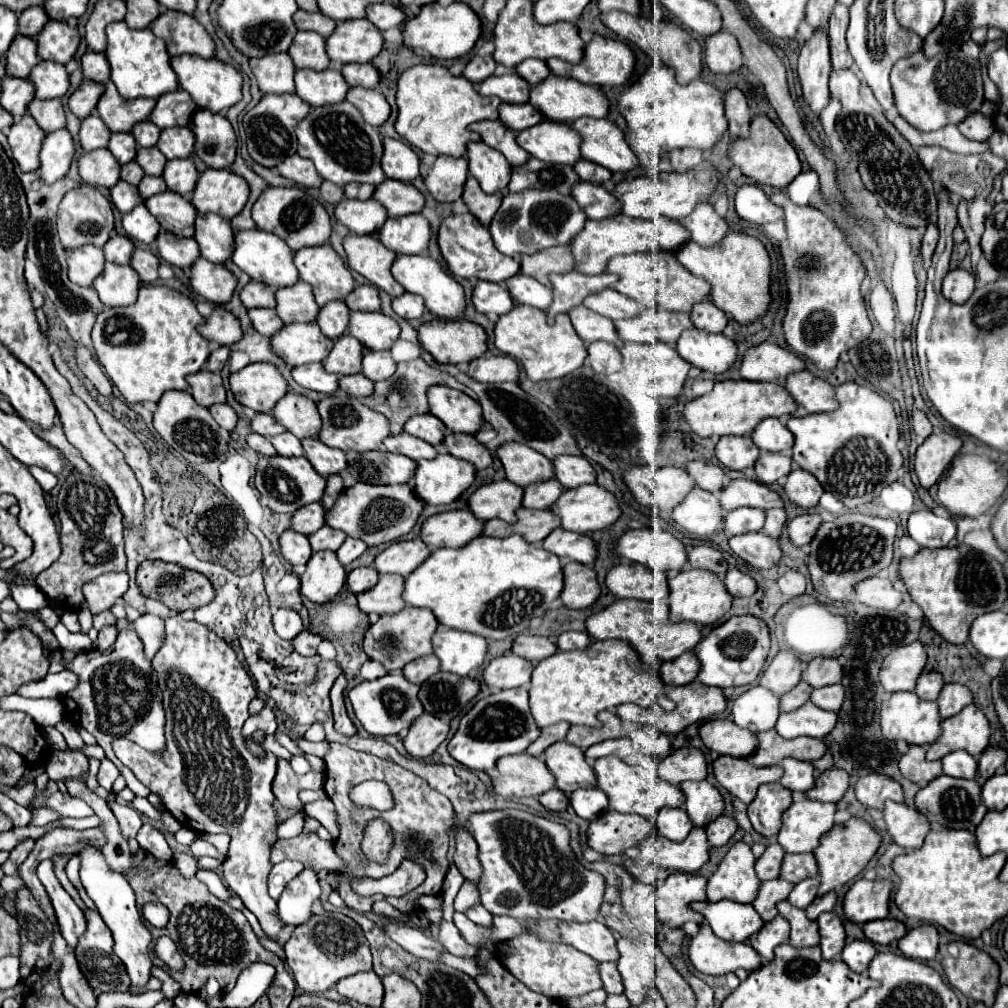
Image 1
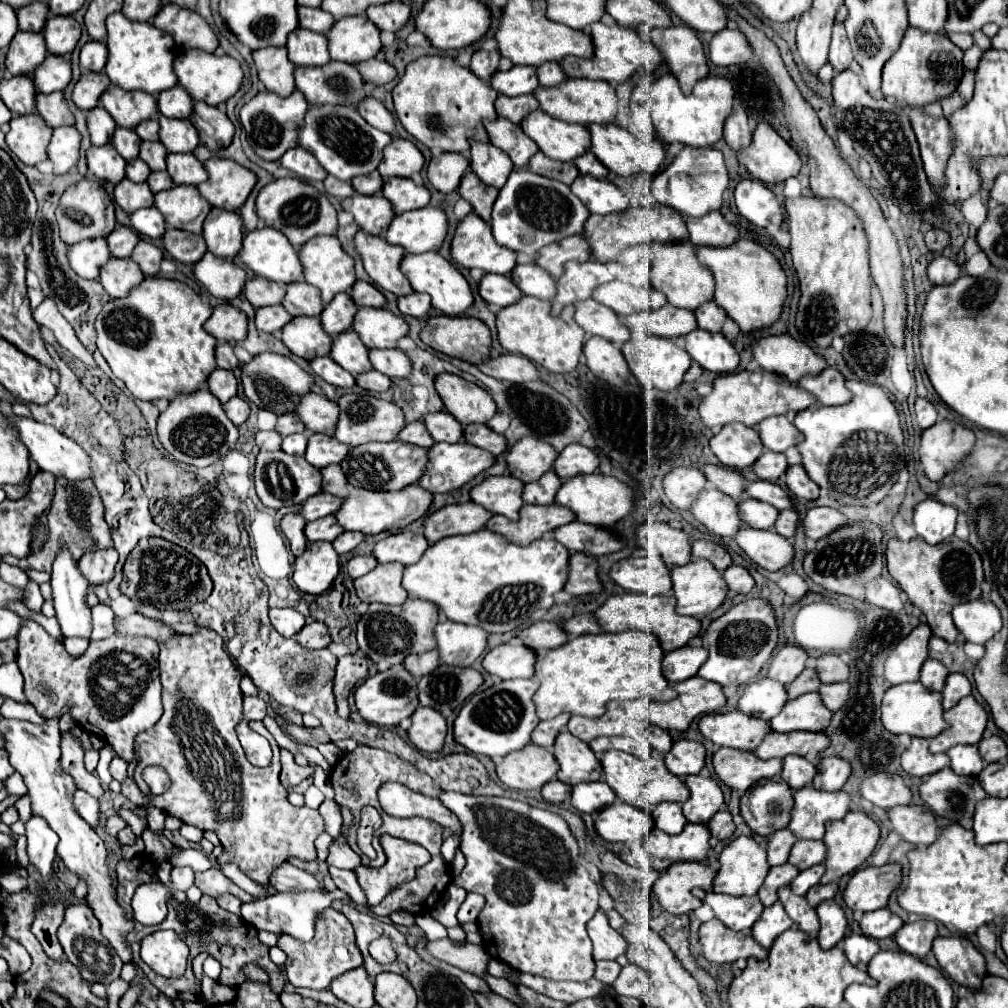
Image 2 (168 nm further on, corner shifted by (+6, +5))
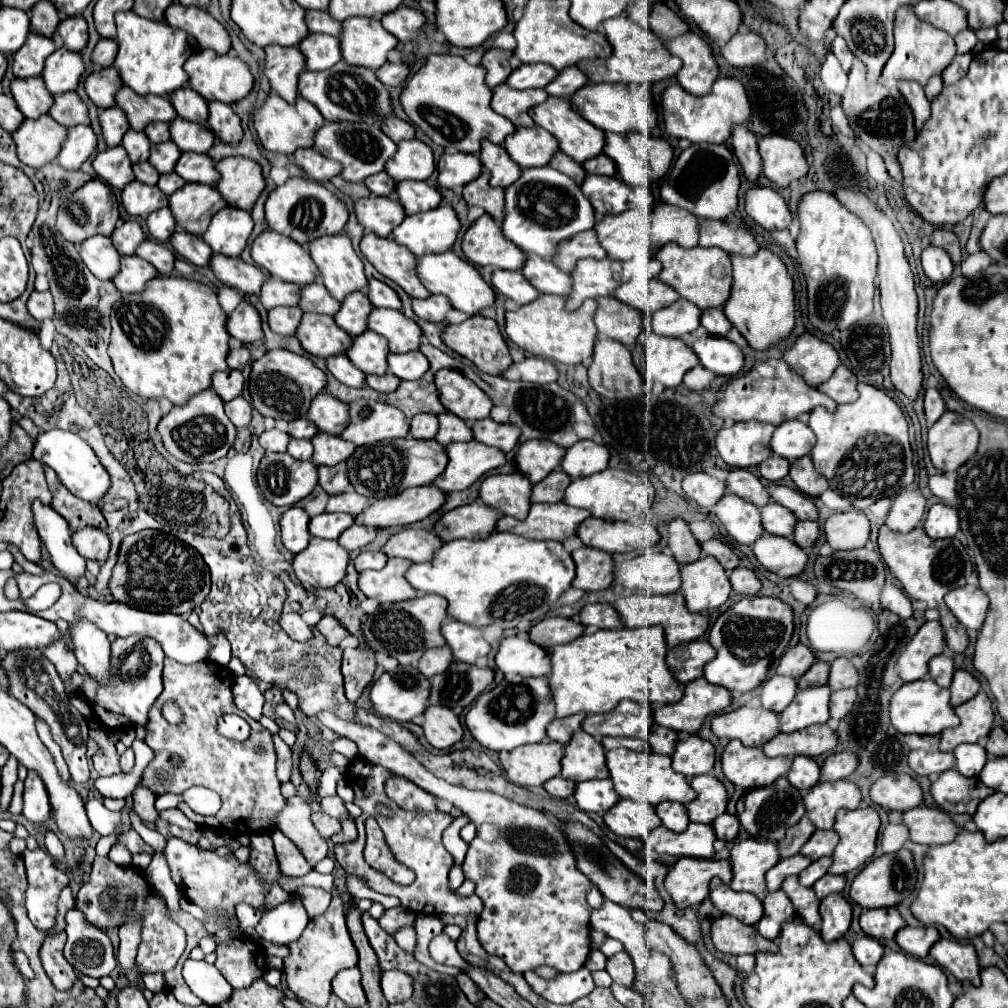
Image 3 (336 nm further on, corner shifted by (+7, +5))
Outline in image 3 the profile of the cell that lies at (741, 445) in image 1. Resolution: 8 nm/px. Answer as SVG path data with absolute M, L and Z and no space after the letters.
M736 422L724 426L716 436L716 450L732 468L750 468L766 460L770 450L772 424L764 422Z

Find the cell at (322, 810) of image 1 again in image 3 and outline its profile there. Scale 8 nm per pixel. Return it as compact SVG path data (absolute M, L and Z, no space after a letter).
M332 796L332 798L322 798L320 800L320 810L332 818L338 818L338 820L346 820L348 816L348 810L344 806L344 802L338 798L338 796Z

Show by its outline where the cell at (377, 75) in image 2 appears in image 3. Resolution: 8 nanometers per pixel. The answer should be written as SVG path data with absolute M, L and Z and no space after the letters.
M386 62L376 70L376 78L386 86L398 86L406 80L406 76L408 76L408 66L406 64Z

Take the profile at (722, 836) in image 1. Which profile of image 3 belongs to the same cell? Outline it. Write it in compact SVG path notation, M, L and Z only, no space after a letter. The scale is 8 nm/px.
M724 812L722 816L718 816L712 826L714 826L714 830L716 830L716 838L718 838L718 840L724 840L724 842L736 840L738 830L740 830L738 818L732 816L732 814L728 814L728 812Z

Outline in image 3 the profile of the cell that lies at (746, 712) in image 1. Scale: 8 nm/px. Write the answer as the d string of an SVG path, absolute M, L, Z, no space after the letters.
M772 676L760 686L758 698L762 708L780 714L794 700L796 690L796 680L790 680L788 676Z

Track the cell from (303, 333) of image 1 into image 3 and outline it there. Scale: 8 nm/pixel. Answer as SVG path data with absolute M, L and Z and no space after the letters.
M306 312L302 316L302 322L296 330L296 338L300 340L300 346L318 358L328 358L336 354L344 354L350 348L352 336L342 332L332 316L322 314L310 314Z

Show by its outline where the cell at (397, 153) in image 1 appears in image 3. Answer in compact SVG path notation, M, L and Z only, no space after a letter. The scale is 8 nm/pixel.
M402 140L396 154L386 162L386 172L396 182L426 180L434 172L432 150L420 140Z

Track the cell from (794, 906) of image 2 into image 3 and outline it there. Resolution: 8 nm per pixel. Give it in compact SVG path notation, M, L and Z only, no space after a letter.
M790 876L782 882L782 890L786 892L786 896L790 898L790 902L794 904L794 910L798 912L798 916L802 918L804 924L818 928L820 926L820 914L818 914L818 898L814 896L812 888L802 888L798 884L796 876Z

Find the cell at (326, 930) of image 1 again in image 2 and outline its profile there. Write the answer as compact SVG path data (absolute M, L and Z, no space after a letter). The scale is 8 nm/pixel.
M327 908L323 912L323 918L319 918L315 922L315 936L309 942L299 942L299 940L283 934L283 936L279 936L277 946L287 954L287 962L285 962L287 980L293 986L301 986L301 988L327 990L333 978L363 964L361 952L355 944L355 934L353 934L351 922L333 908Z

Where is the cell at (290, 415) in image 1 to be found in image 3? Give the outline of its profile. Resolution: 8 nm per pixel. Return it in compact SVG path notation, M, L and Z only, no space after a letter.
M318 394L310 404L308 420L312 420L320 432L338 436L348 424L346 404L330 394Z

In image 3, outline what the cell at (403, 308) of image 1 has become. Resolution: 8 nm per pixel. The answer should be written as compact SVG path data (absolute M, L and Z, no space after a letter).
M432 294L424 300L412 300L412 310L418 318L428 322L442 322L444 314L450 310L450 302L446 302L446 296Z

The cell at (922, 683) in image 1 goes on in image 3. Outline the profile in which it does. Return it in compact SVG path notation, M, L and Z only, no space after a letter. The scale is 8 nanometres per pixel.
M934 656L928 664L928 676L940 686L940 688L948 688L954 676L954 662L948 656Z

